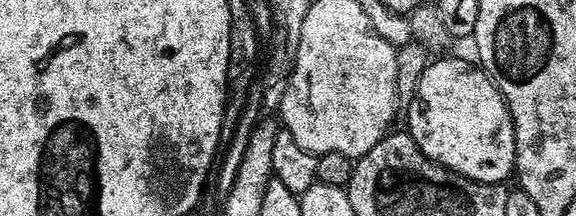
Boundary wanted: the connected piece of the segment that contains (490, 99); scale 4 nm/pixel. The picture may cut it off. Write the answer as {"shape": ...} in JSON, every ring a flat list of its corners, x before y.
{"shape":[[442,56,437,60,429,61,428,70,422,72,422,80,420,81,420,87,414,92,414,100,410,107,410,113,412,113,412,127,410,127,410,133,412,139,420,143,420,150,428,158,434,158,436,163,440,166,447,166,451,168,455,174,467,174,470,180,475,182,499,182,501,184,507,183,510,175,516,169,516,129,512,123,512,114,508,110,508,105,504,103,504,97,500,95,500,89,495,86,492,79,484,73,483,69,479,65,472,65,466,63,465,60,455,59,445,62]]}

